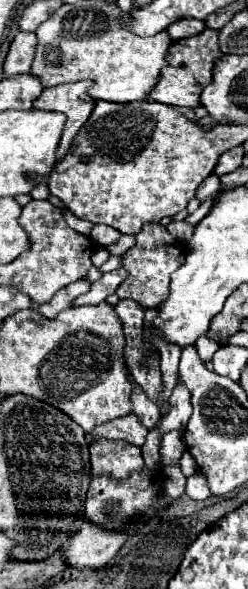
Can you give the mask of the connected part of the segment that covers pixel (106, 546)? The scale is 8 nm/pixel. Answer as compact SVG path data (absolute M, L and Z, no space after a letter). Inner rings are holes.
M84 522L82 528L70 538L68 546L62 548L62 556L68 568L92 568L98 570L106 566L120 546L126 542L128 534L132 534L136 528L130 532L108 532L102 530L100 526L92 526L90 522Z

